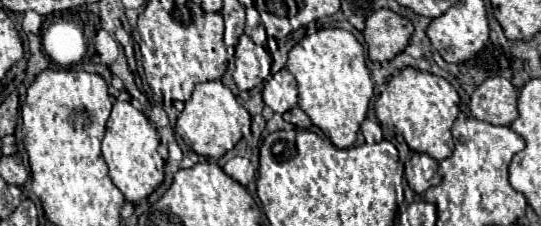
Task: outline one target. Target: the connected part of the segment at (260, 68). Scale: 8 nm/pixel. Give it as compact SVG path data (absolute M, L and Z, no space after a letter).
M241 36L235 46L235 70L233 80L237 88L251 90L270 75L272 59L268 50L251 42L249 36Z

